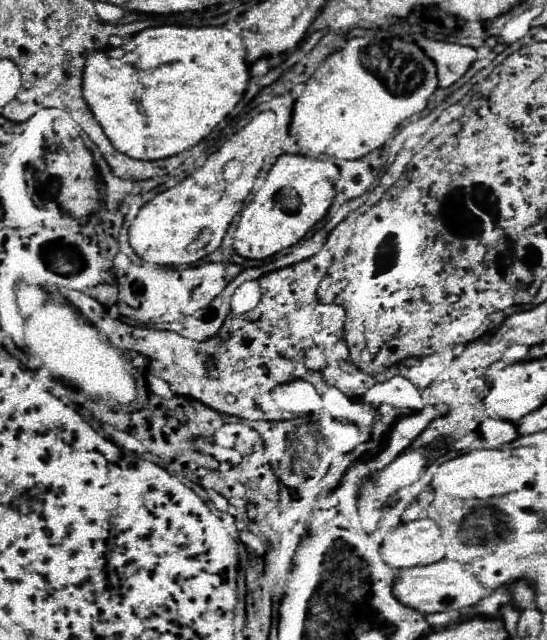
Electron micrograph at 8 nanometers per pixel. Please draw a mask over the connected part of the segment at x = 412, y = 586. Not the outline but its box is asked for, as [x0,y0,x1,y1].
[395,560,485,614]

